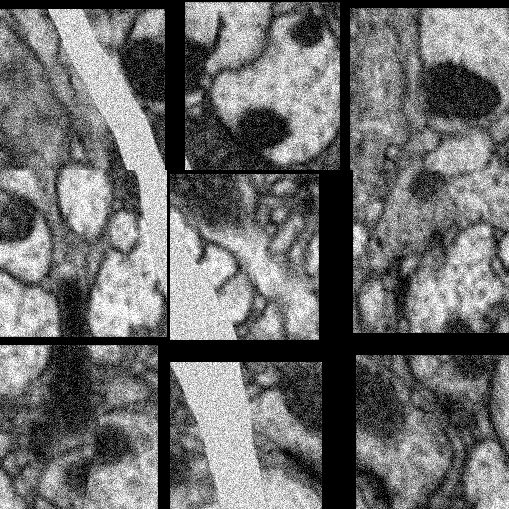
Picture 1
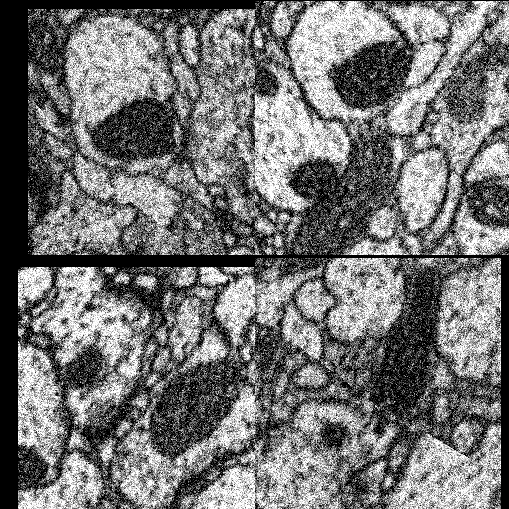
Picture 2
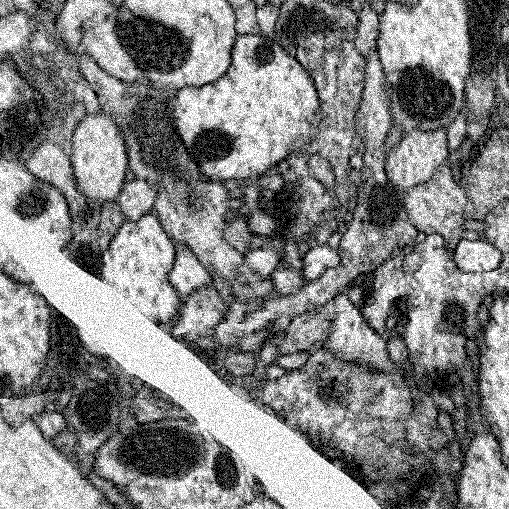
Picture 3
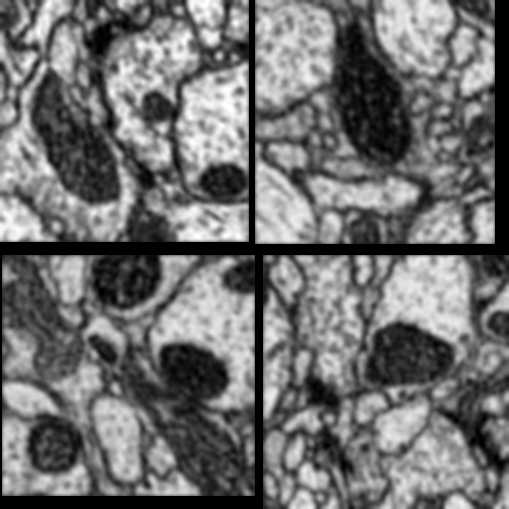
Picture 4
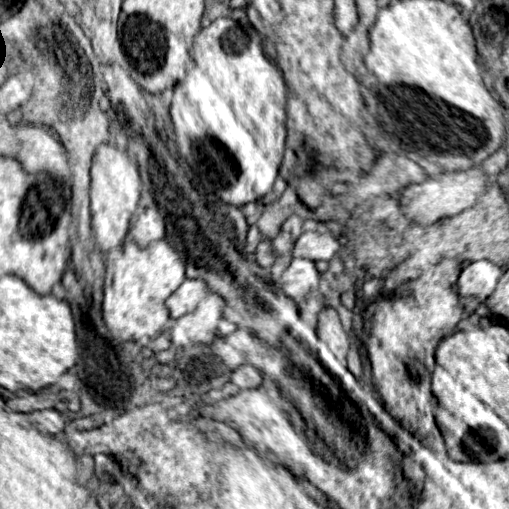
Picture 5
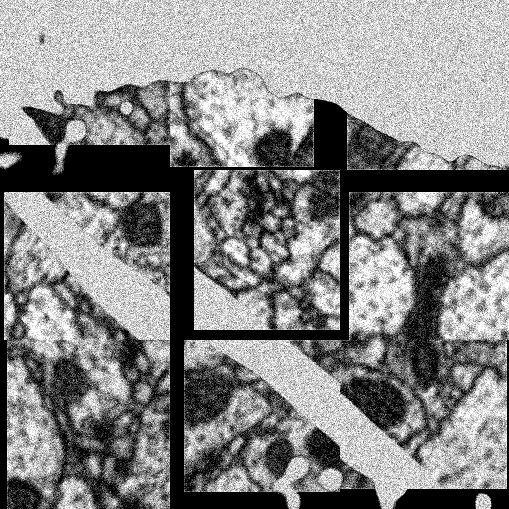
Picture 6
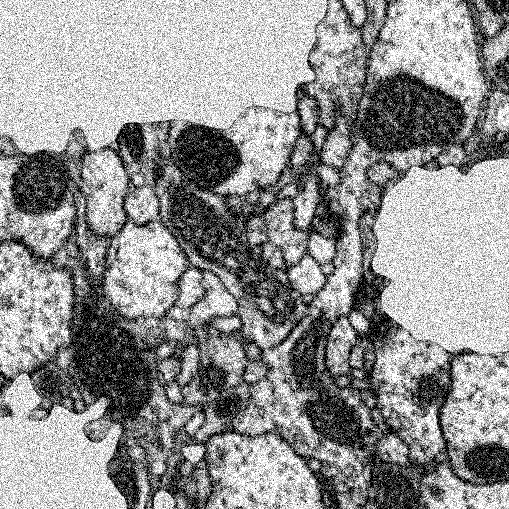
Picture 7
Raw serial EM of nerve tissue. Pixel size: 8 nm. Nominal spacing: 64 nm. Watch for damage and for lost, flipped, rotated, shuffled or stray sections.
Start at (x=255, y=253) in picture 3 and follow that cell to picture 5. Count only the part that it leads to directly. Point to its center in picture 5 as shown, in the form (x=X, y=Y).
(x=291, y=232)

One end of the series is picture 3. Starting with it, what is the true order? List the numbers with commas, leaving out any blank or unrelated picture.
3, 6, 1, 2, 5, 4, 7

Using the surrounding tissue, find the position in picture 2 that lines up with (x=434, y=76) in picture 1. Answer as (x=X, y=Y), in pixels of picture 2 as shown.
(x=156, y=113)

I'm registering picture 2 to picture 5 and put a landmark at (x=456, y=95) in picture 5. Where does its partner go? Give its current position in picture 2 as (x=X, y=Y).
(x=105, y=106)

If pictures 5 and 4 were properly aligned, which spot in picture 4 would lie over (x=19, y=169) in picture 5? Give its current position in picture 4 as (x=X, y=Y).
(x=20, y=419)

